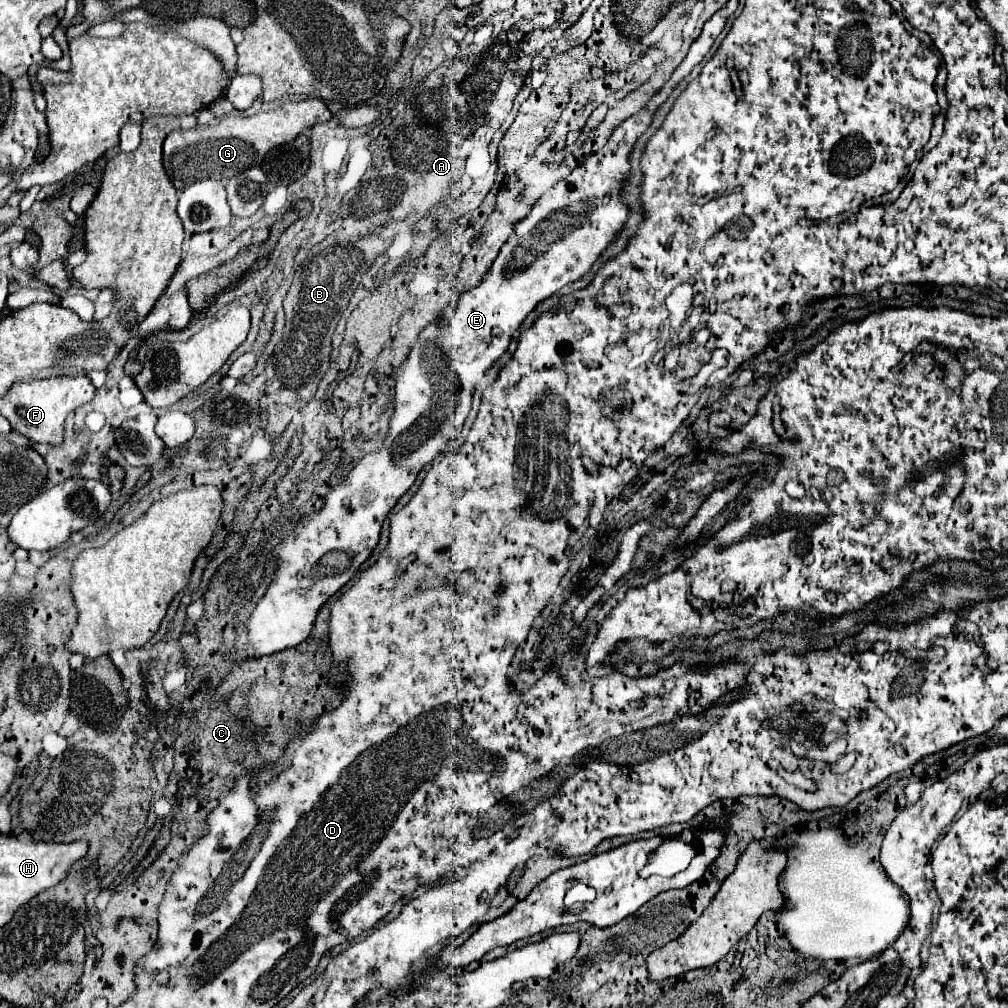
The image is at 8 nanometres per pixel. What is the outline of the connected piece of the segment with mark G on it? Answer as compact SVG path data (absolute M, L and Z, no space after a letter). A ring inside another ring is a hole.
M319 98L303 102L285 102L281 108L271 112L259 112L249 118L227 116L215 126L197 126L193 130L175 130L165 138L163 144L163 166L177 190L185 190L201 178L229 180L249 168L261 168L263 158L275 146L295 140L305 128L317 122L331 120L333 114L327 104Z

